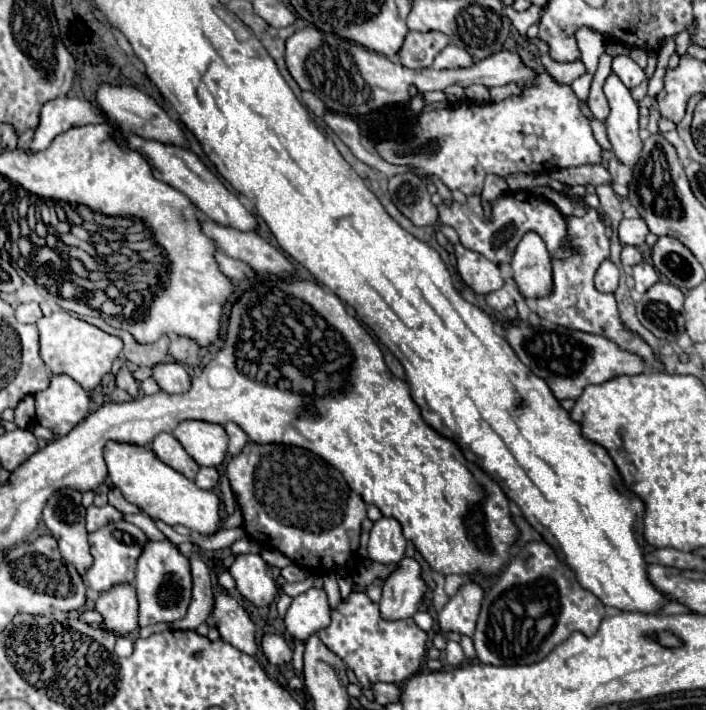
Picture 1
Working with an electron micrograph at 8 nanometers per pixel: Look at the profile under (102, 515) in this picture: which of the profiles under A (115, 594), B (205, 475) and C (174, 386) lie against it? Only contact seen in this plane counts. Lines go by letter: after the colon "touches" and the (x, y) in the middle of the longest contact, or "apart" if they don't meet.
A: apart
B: apart
C: apart

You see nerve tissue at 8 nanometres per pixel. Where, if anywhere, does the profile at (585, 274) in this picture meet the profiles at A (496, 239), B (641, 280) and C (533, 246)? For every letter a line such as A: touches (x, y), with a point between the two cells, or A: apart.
A: touches (563, 243)
B: apart
C: touches (551, 283)

